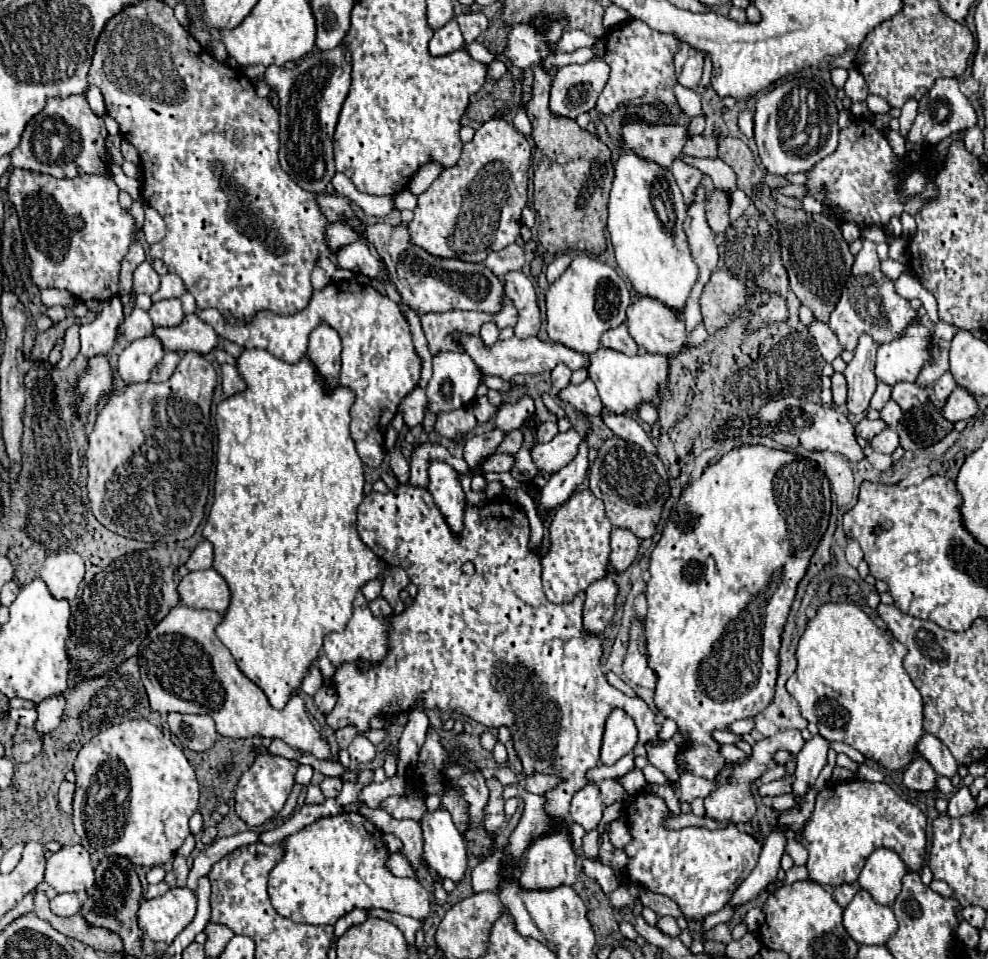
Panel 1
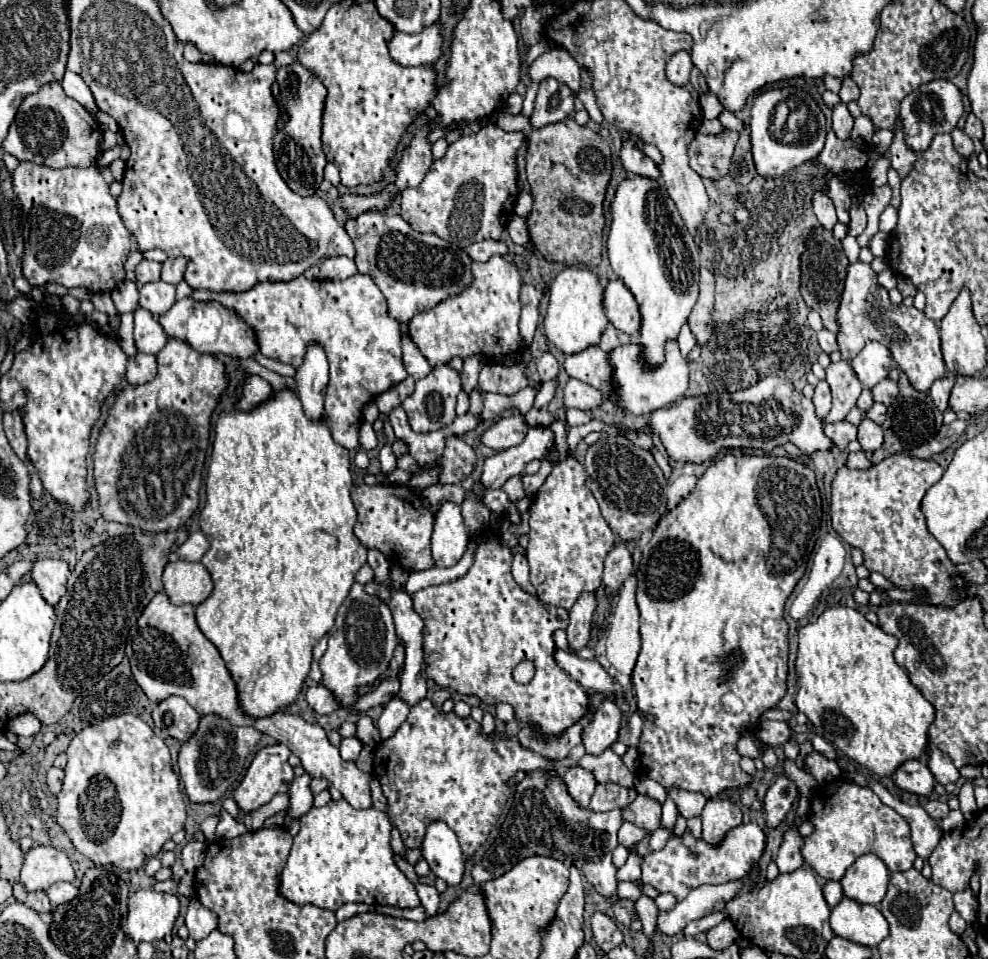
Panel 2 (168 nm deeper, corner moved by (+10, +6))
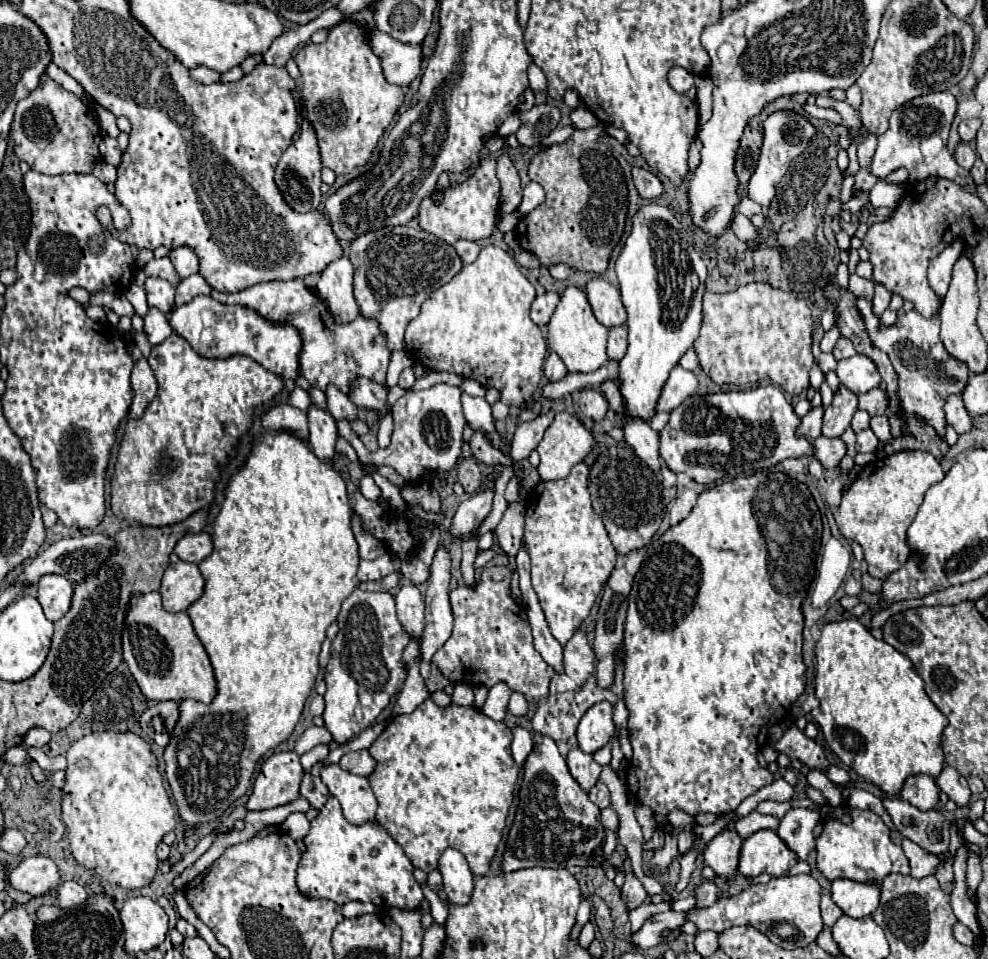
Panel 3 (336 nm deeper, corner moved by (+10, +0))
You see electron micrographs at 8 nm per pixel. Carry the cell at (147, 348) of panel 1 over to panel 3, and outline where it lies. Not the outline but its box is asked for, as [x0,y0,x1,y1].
[144,309,172,345]

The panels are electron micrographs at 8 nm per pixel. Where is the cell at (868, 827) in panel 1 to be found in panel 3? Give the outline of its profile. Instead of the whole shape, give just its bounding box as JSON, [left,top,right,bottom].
[816,807,910,883]

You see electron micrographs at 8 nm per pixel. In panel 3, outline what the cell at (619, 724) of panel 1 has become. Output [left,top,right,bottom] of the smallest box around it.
[576,701,616,755]

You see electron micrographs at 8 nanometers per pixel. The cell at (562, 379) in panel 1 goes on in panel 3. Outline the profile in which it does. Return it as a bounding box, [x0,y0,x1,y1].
[544,353,568,381]

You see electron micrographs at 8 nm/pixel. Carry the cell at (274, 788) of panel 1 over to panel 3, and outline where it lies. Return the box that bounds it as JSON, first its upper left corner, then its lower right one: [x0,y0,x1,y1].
[246,751,304,811]

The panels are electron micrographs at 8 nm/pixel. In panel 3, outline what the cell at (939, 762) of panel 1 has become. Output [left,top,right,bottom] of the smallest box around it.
[936,767,970,807]

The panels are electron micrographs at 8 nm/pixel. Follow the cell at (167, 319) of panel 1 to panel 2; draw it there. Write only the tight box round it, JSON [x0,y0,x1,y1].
[140,281,176,317]

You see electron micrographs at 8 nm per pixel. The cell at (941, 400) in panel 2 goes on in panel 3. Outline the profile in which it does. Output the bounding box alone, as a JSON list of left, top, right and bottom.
[944,395,972,433]

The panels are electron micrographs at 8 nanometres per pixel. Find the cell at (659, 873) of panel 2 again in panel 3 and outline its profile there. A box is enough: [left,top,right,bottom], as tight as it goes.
[738,829,796,877]

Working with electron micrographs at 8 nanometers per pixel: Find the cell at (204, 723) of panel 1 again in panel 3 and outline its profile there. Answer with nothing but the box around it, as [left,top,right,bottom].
[140,701,180,747]

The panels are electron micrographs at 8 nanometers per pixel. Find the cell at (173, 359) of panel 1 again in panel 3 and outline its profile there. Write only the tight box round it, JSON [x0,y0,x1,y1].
[130,357,156,417]

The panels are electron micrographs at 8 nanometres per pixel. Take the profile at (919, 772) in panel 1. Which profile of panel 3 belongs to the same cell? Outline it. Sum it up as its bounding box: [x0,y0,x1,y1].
[900,775,940,811]

